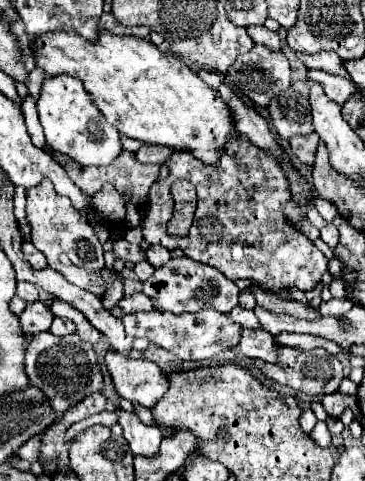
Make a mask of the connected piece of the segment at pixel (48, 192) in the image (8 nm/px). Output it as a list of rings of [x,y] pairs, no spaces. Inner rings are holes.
[[[42,182],[38,190],[28,190],[28,204],[26,204],[26,216],[32,226],[32,244],[48,258],[48,264],[52,270],[60,272],[70,284],[96,294],[100,300],[104,300],[106,286],[100,280],[100,270],[104,270],[104,250],[102,244],[92,228],[92,224],[82,218],[70,198],[62,198],[54,194],[54,186],[50,182]]]

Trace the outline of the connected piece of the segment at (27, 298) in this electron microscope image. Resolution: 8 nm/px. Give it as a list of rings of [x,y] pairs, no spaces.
[[[20,282],[18,290],[16,290],[16,296],[20,296],[26,304],[34,304],[38,300],[38,290],[30,282]]]

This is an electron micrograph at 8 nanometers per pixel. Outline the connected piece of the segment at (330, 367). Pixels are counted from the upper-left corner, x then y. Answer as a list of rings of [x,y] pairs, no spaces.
[[[280,346],[278,356],[280,356],[278,364],[266,364],[266,362],[258,362],[258,360],[254,360],[254,364],[258,368],[262,368],[266,378],[272,378],[278,384],[290,386],[292,390],[298,390],[298,392],[304,392],[304,394],[310,394],[310,396],[320,398],[320,396],[332,394],[332,392],[336,392],[340,388],[340,382],[344,378],[342,362],[334,354],[326,352],[324,348],[314,348],[310,352],[302,352],[298,348]]]

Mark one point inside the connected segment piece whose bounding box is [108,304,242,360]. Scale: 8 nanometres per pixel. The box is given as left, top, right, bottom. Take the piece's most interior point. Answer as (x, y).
(198, 336)

